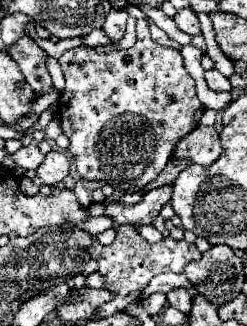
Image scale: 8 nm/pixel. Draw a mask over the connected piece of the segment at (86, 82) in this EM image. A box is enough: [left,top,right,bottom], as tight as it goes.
[58,19,202,193]

